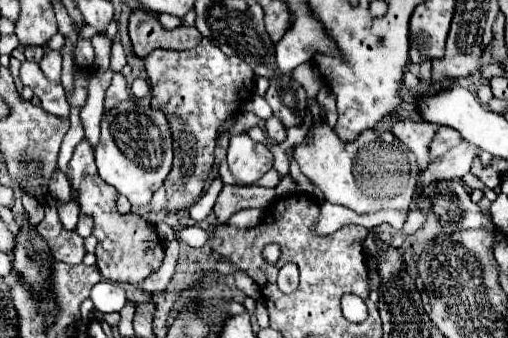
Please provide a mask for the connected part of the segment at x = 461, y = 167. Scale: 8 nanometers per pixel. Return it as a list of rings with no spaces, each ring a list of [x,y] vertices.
[[[461,142],[459,146],[455,146],[453,150],[449,150],[447,154],[443,154],[441,158],[433,160],[429,164],[429,168],[425,170],[425,174],[421,176],[419,184],[421,186],[427,186],[431,182],[437,182],[441,178],[463,178],[469,170],[471,170],[471,164],[473,160],[477,158],[479,154],[479,148],[473,146],[471,142]]]

